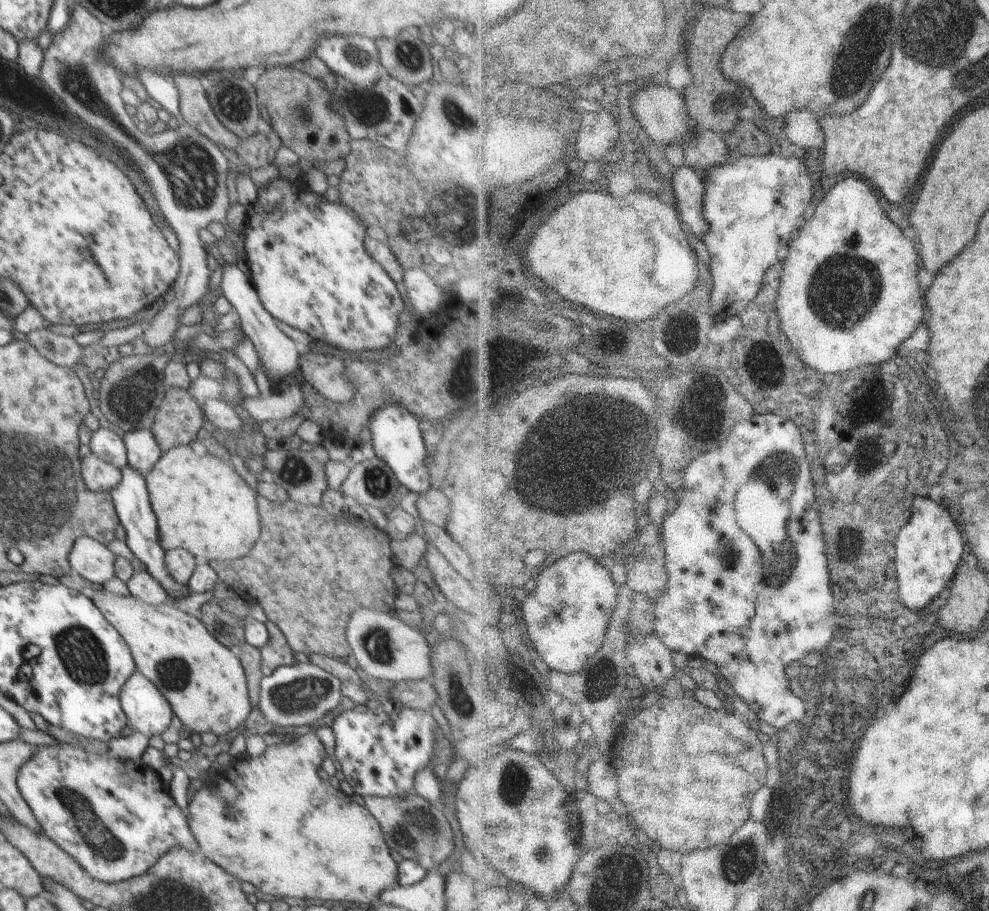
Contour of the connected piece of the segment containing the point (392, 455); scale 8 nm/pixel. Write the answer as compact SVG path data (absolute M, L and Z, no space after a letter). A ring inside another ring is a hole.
M389 402L376 410L368 428L376 456L393 470L400 485L422 495L431 489L431 472L426 448L427 438L421 434L419 421L399 403Z

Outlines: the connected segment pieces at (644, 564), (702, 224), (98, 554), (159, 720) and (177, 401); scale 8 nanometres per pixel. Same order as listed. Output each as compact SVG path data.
M664 544L648 548L648 552L640 552L636 568L628 576L628 585L634 592L644 592L658 602L669 586L667 549Z
M687 165L681 166L676 170L674 174L674 192L676 192L676 197L672 199L677 205L678 210L680 210L680 216L682 220L688 225L689 229L699 239L704 239L704 236L708 234L710 230L710 222L706 220L704 216L704 200L706 200L706 184L704 184L704 179L694 170L694 168L688 168Z
M80 536L69 553L69 566L74 573L98 585L115 576L115 554L92 537Z
M138 668L124 682L119 702L127 717L127 725L148 738L162 735L174 716L168 697L164 697Z
M169 389L156 412L150 429L160 449L171 450L179 445L190 445L204 424L202 406L186 389Z

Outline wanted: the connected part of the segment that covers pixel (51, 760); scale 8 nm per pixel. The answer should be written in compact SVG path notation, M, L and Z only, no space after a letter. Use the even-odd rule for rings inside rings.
M68 744L37 746L33 758L17 774L17 786L49 840L68 854L91 877L106 883L118 883L144 875L173 847L199 853L199 845L190 831L186 812L171 798L160 776L143 762L88 753Z

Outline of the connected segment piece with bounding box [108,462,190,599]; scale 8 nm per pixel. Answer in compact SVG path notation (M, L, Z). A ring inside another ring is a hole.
M127 462L121 469L120 482L118 482L118 485L112 487L108 494L113 500L113 507L119 517L119 522L126 530L126 539L124 542L126 542L128 548L134 553L134 557L146 565L147 572L163 585L163 588L170 594L171 599L190 595L188 594L187 586L184 587L177 581L174 581L173 577L170 577L170 574L167 572L165 566L166 552L159 544L157 519L149 502L147 483L143 475L132 466L129 466Z

